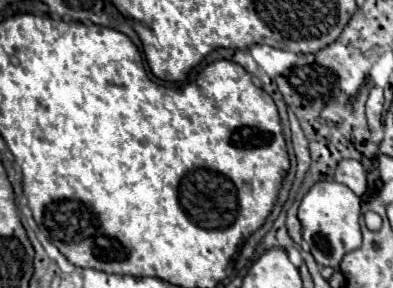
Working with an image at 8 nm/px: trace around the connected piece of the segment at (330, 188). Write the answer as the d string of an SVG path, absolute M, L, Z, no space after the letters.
M336 181L314 183L310 191L304 195L298 209L298 219L302 223L304 241L310 245L310 253L320 265L338 269L342 257L360 247L362 243L362 233L360 233L360 223L358 223L360 205L362 205L360 197Z

